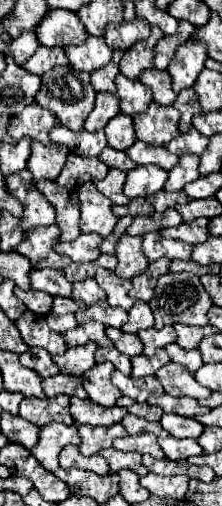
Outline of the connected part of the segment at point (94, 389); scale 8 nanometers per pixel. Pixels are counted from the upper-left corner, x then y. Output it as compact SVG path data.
M101 363L85 371L85 375L81 377L83 387L93 403L99 403L103 407L113 407L115 401L121 397L121 391L117 391L117 387L113 387L111 383L113 369L115 367L111 363Z

